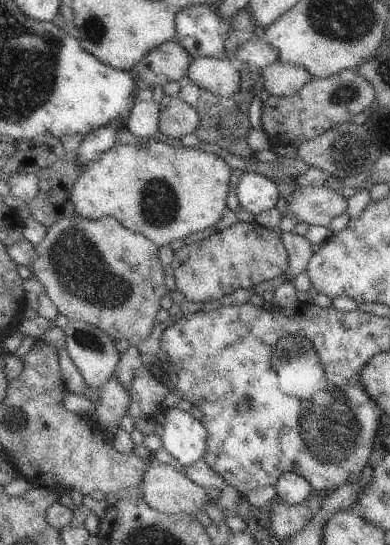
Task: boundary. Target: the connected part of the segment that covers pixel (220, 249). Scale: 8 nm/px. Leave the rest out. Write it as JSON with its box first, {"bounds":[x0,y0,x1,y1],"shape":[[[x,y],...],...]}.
{"bounds":[171,221,289,302],"shape":[[[243,221],[218,231],[201,241],[184,245],[179,251],[175,252],[171,264],[177,289],[190,302],[219,301],[222,297],[238,289],[254,289],[262,282],[268,282],[272,278],[278,278],[285,274],[288,265],[289,254],[276,229],[267,229],[256,225],[256,223]]]}

